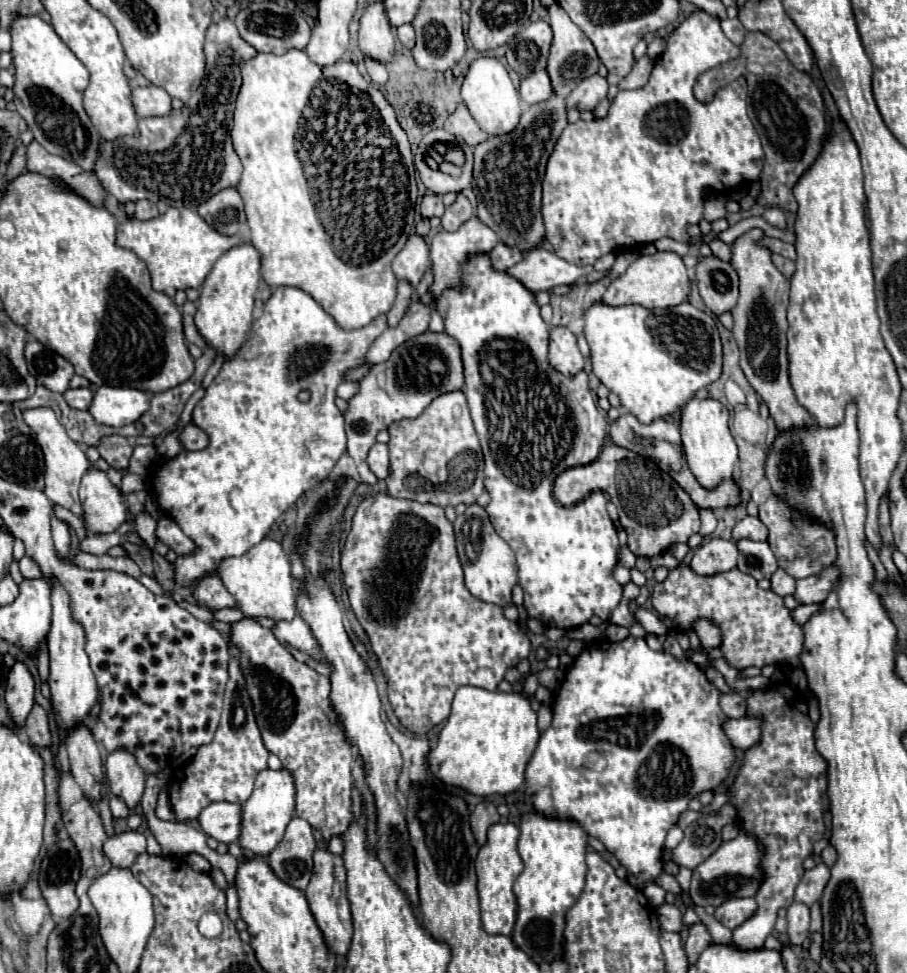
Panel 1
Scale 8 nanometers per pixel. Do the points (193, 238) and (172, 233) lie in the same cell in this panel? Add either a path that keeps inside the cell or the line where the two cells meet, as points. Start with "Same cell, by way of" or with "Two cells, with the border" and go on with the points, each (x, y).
Same cell, by way of (183, 236)

